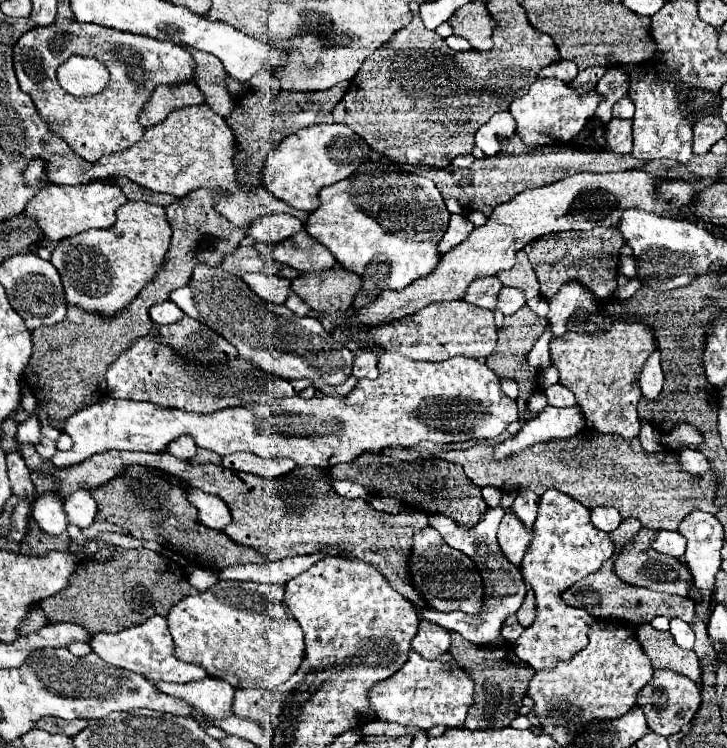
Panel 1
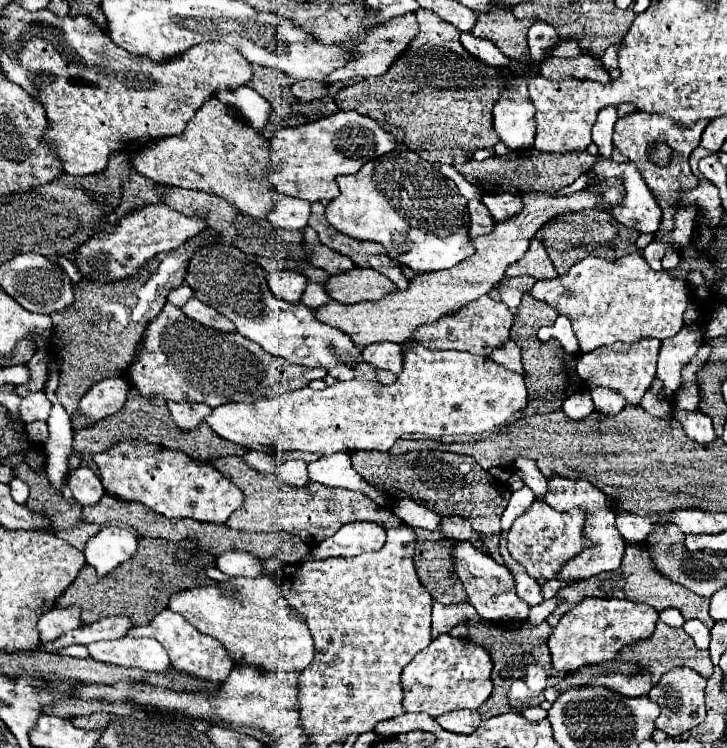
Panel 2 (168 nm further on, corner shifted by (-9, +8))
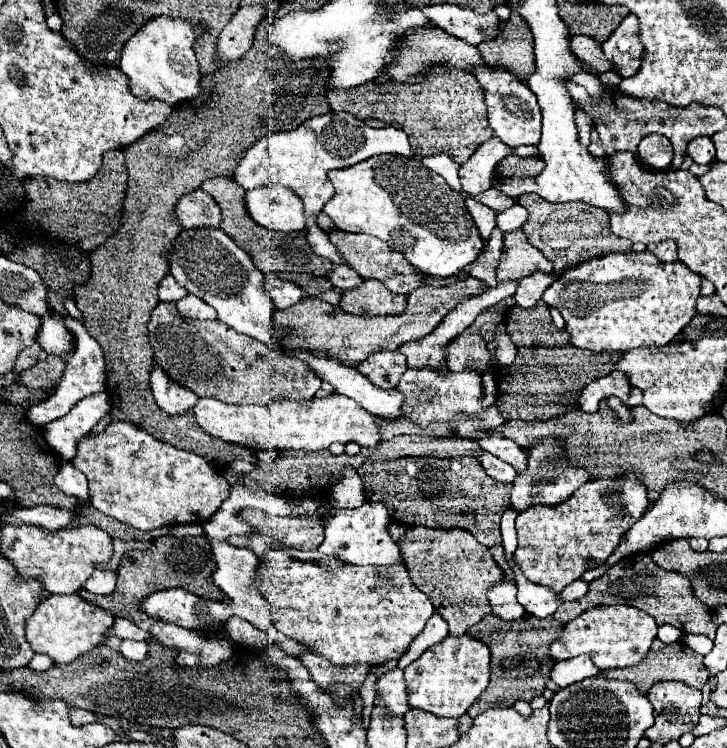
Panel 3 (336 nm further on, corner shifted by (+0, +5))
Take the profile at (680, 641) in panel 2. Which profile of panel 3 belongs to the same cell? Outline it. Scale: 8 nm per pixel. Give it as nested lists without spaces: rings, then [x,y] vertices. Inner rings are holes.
[[[656,640],[648,652],[648,656],[640,662],[640,664],[634,664],[634,666],[628,666],[628,668],[616,668],[616,670],[606,670],[602,672],[602,676],[606,678],[624,678],[624,680],[632,680],[636,684],[636,688],[640,688],[640,692],[648,692],[656,682],[662,682],[662,680],[678,680],[678,682],[684,682],[692,688],[698,688],[702,690],[702,686],[708,682],[710,674],[708,670],[704,668],[702,664],[702,656],[692,652],[686,644],[682,642],[674,642],[674,644],[664,644],[660,640]]]

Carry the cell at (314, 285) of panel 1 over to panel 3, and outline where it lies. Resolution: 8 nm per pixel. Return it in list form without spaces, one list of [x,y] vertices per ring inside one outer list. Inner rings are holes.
[[[364,280],[360,288],[342,294],[340,308],[358,316],[396,316],[404,312],[406,296],[388,292],[376,280]]]

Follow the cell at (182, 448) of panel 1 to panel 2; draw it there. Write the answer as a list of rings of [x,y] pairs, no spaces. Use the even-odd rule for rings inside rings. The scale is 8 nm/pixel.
[[[167,403],[167,405],[175,425],[181,431],[195,431],[211,413],[211,407],[207,405],[187,405],[187,403]]]

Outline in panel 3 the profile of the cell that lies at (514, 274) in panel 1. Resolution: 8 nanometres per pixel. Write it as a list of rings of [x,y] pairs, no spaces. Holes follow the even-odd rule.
[[[522,230],[506,232],[504,248],[506,248],[506,256],[498,264],[498,282],[520,280],[534,272],[552,272],[554,270],[552,262],[526,240]]]

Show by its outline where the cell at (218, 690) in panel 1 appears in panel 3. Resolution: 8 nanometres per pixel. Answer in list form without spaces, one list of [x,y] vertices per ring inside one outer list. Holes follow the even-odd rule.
[[[122,640],[120,654],[126,660],[144,660],[148,656],[148,642],[136,642],[136,640]]]

